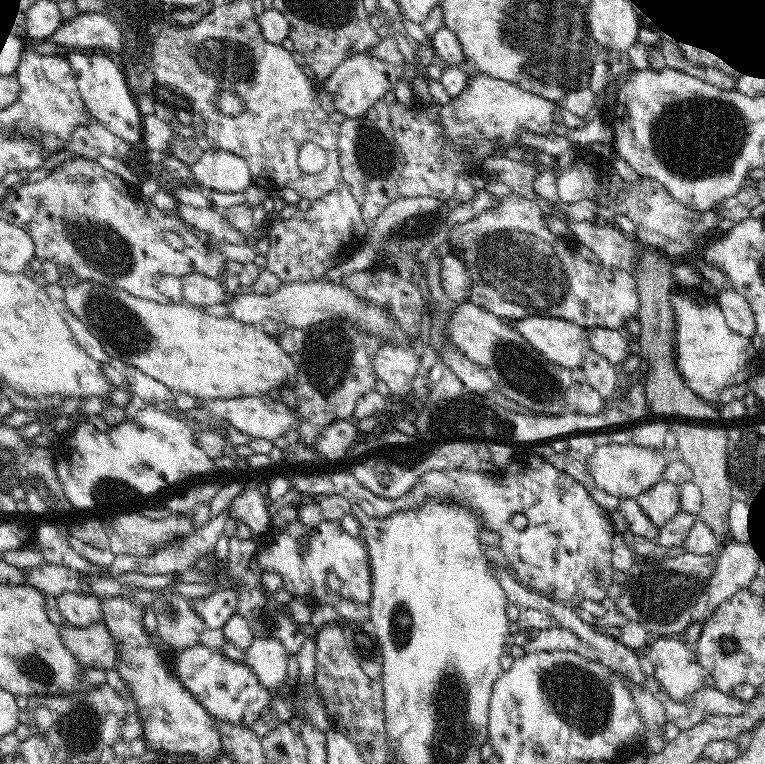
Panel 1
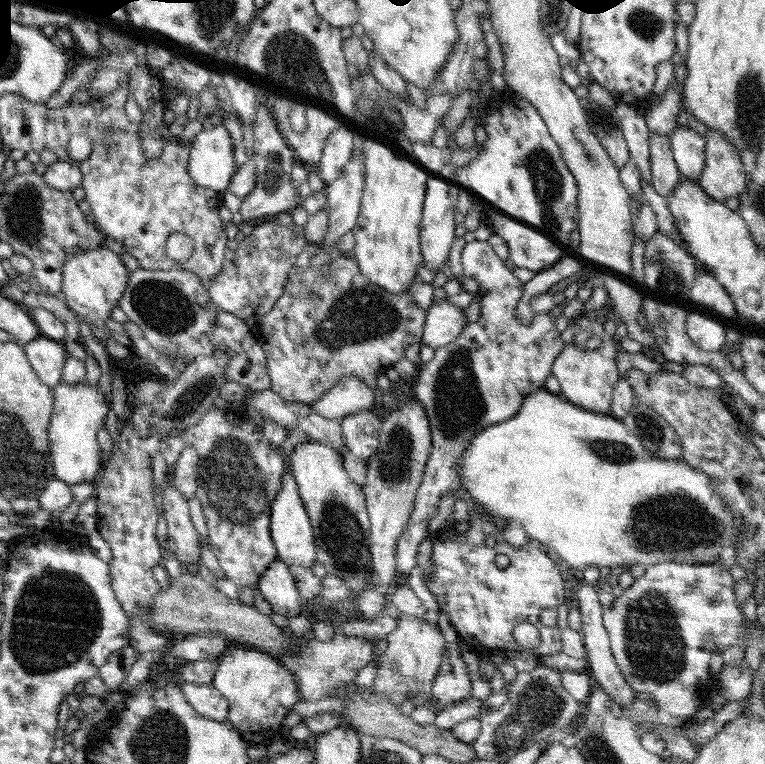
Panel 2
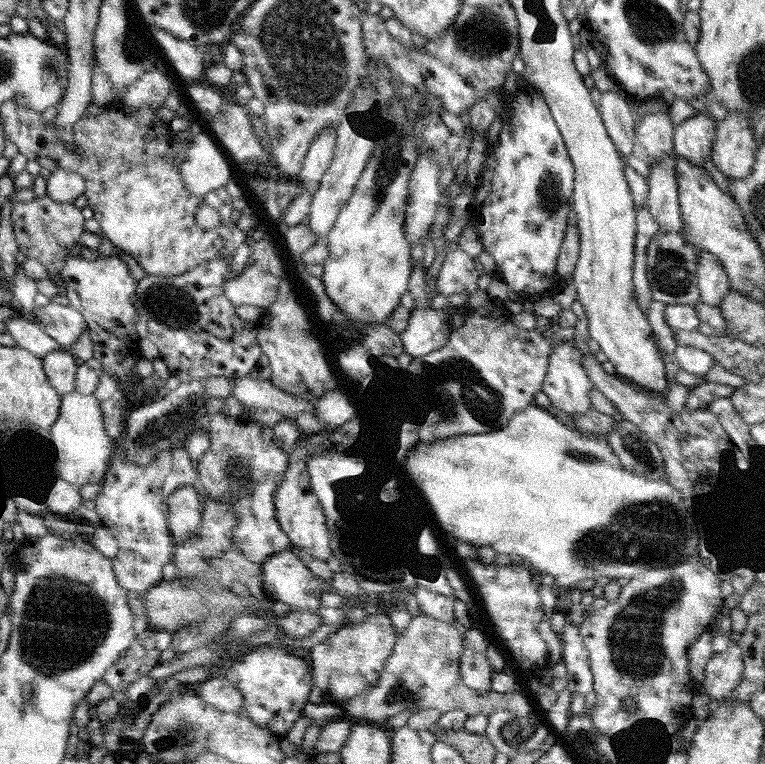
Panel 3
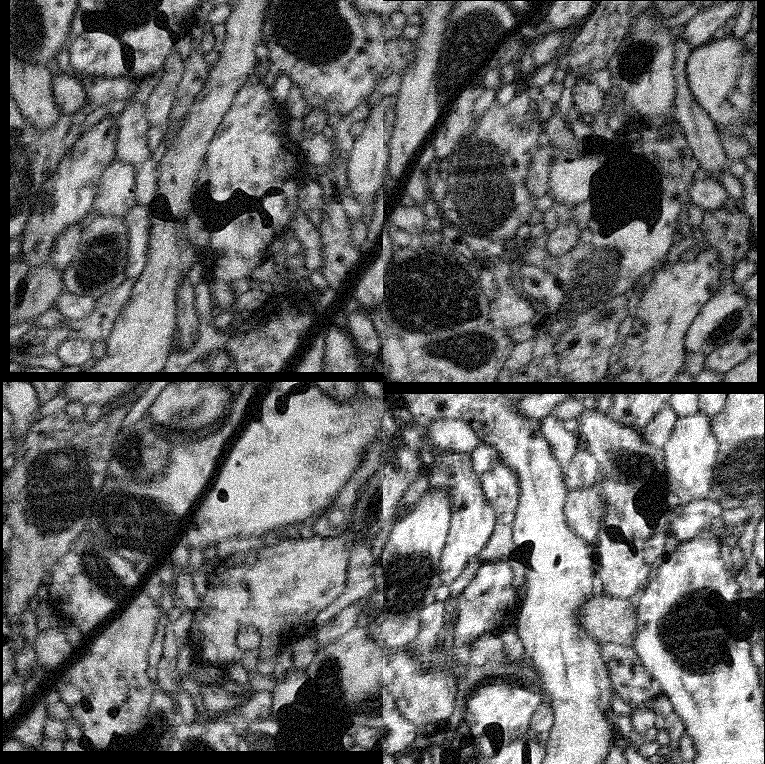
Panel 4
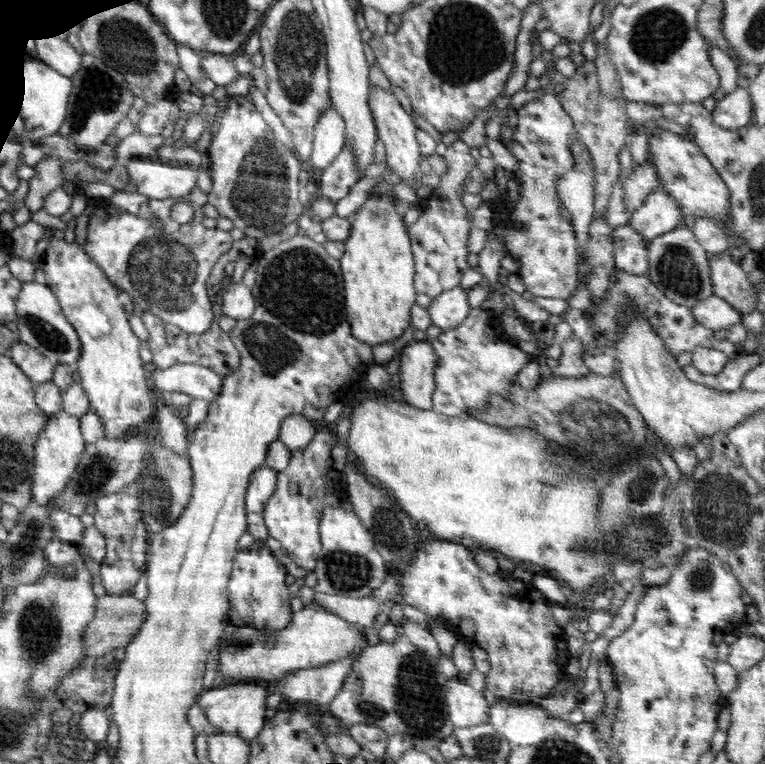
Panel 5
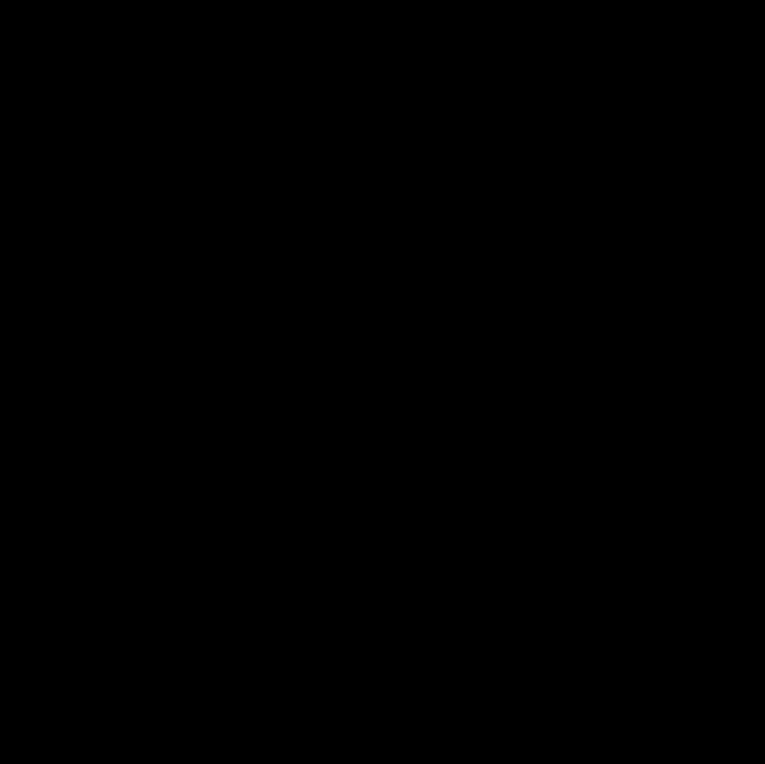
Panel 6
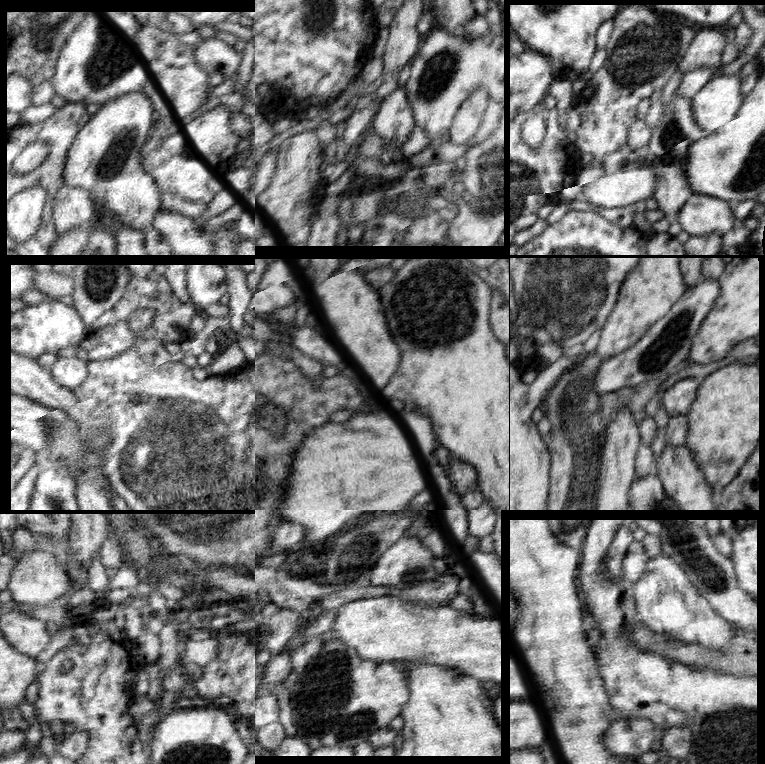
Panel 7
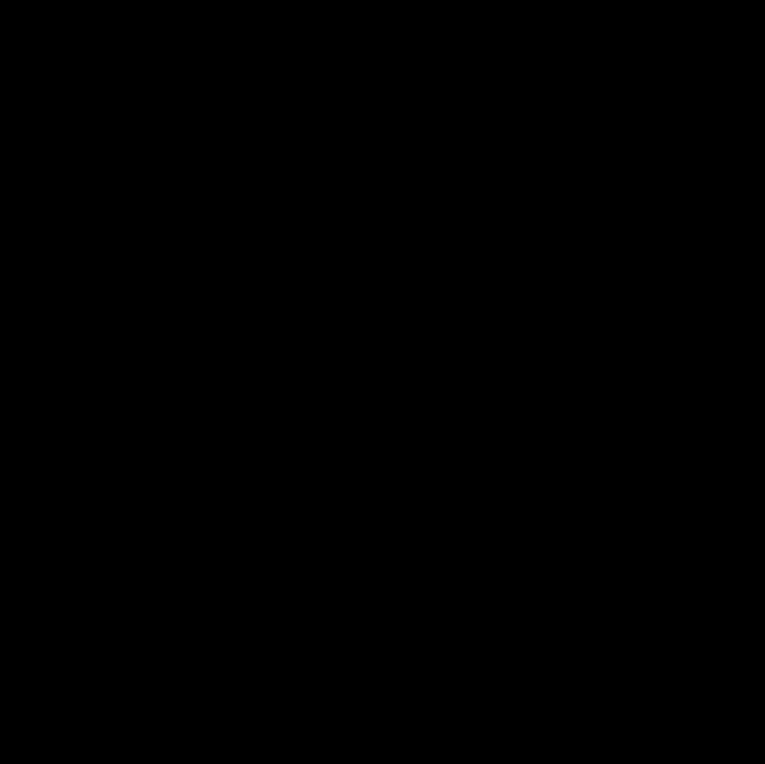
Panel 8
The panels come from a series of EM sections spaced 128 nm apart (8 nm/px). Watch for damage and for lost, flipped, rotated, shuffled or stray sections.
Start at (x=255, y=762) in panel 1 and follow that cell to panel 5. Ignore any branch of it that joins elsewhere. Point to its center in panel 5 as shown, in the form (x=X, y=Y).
(x=731, y=283)

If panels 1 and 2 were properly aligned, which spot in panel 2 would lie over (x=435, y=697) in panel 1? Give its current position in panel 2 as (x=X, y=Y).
(x=688, y=509)

